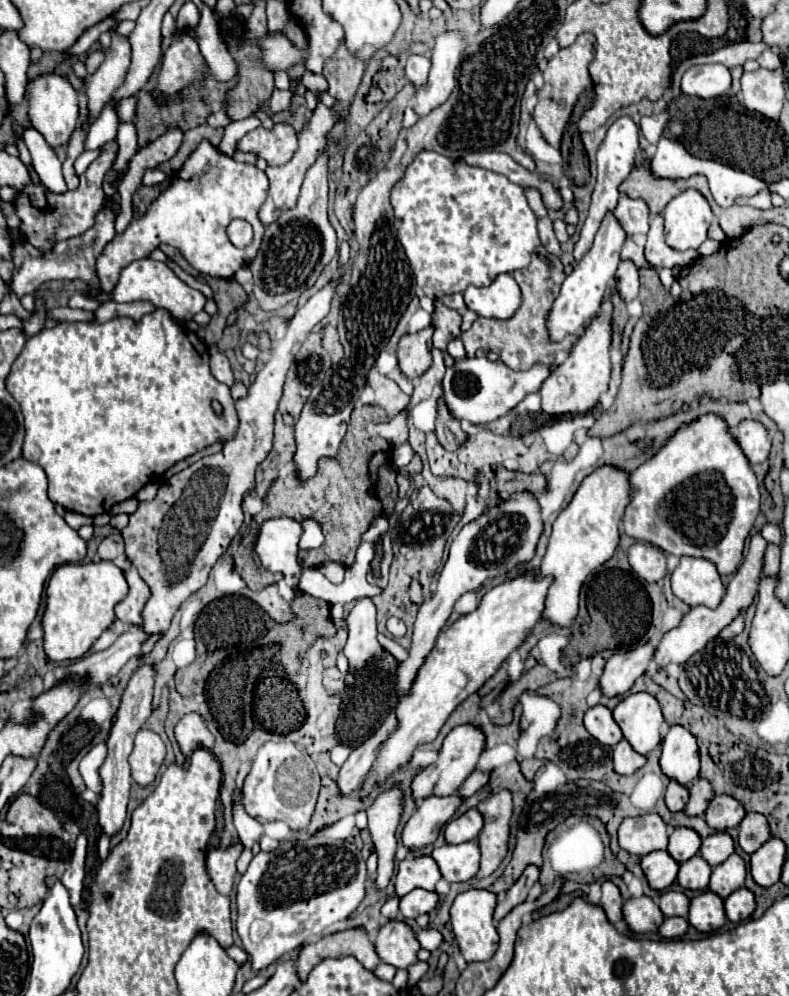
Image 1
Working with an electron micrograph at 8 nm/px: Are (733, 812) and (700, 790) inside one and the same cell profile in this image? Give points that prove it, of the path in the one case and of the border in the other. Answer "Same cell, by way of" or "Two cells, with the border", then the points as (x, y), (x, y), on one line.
Two cells, with the border (704, 815), (705, 811), (707, 810), (707, 807), (709, 807), (709, 803), (711, 803), (711, 801), (716, 797), (716, 795)

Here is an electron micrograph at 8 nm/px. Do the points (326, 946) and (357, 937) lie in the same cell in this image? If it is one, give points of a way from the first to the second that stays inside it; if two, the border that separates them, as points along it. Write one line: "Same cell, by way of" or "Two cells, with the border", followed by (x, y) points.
Same cell, by way of (341, 937)

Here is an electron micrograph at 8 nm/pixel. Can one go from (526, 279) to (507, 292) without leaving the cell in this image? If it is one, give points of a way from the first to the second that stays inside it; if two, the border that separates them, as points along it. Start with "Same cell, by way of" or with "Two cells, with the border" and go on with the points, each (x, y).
Two cells, with the border (478, 316), (510, 319), (514, 315), (514, 312), (520, 307), (522, 293), (511, 274)

